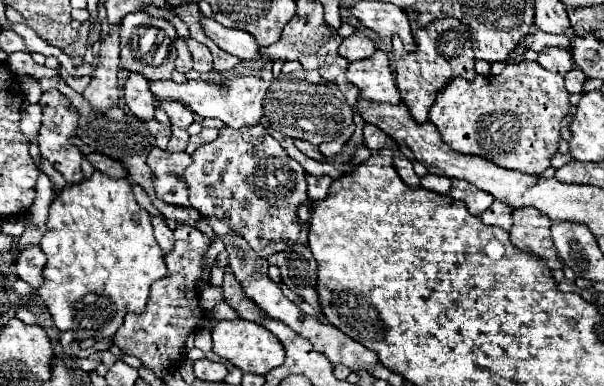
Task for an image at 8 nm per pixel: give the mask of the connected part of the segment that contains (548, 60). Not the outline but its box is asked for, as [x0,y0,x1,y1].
[538,48,574,76]

